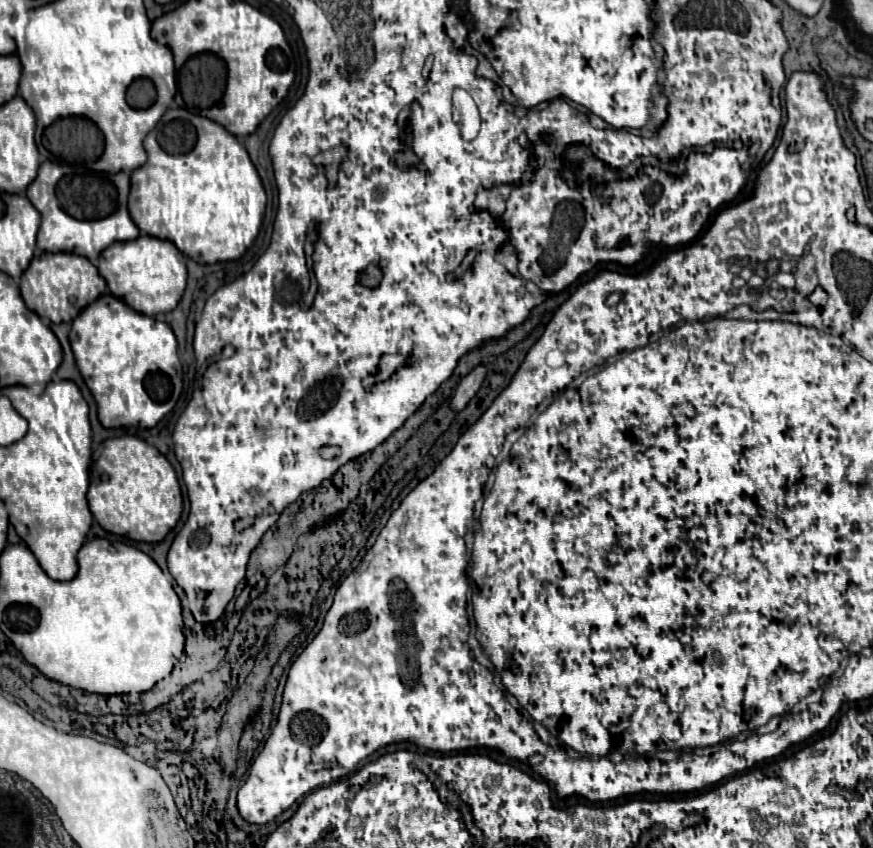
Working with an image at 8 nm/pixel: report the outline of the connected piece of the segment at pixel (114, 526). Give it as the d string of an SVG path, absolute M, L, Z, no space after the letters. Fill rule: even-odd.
M135 436L105 442L93 466L87 500L101 528L135 542L161 542L175 528L183 512L181 486L173 466L155 446Z

